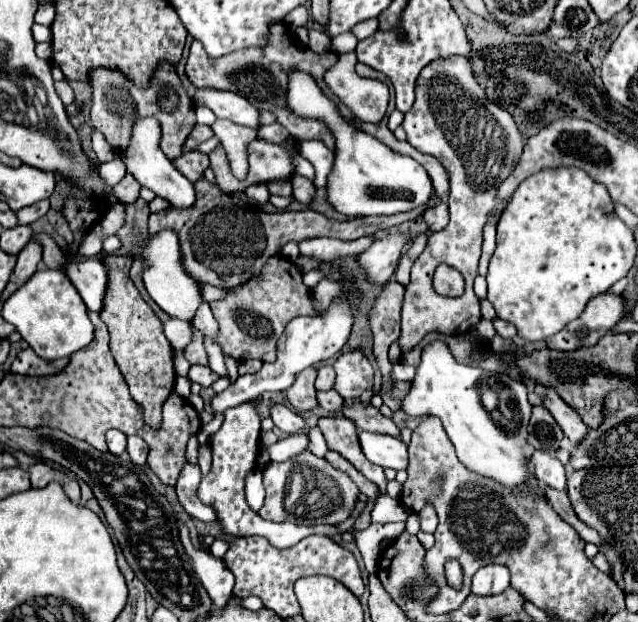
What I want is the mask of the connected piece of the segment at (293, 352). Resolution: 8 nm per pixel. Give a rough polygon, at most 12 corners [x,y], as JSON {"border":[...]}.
{"border":[[343,269],[341,301],[295,317],[277,359],[211,399],[213,415],[267,391],[287,391],[303,369],[347,343],[361,295]]}

